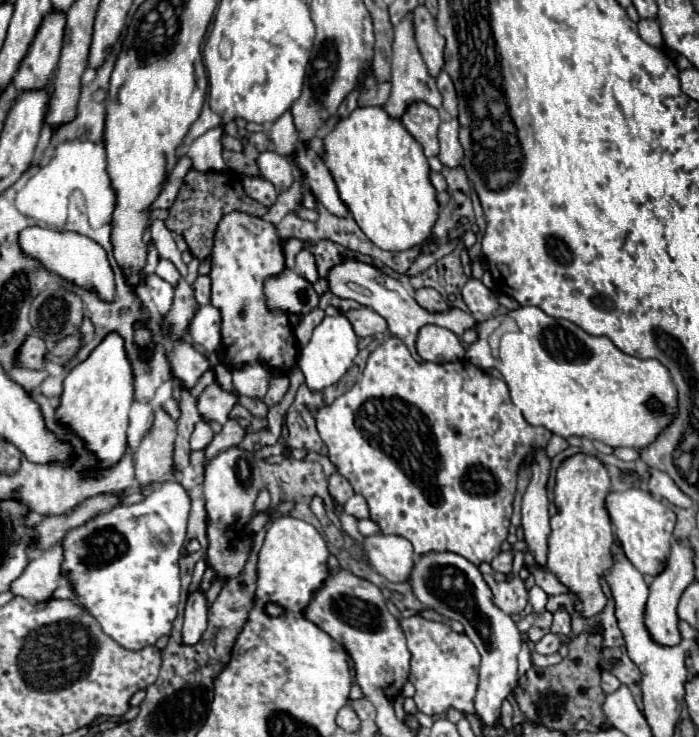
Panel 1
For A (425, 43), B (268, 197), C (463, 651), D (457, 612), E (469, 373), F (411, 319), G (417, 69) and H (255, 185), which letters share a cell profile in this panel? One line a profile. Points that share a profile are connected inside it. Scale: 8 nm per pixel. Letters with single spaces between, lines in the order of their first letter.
A
B H
C
D
E
F
G

